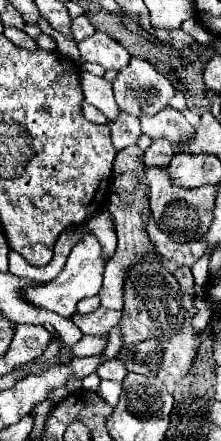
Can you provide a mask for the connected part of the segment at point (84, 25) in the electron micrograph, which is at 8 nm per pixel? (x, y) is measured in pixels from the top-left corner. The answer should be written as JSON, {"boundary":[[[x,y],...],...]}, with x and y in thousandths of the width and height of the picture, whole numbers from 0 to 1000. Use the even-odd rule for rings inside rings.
{"boundary":[[[357,36],[321,54],[321,77],[330,77],[339,95],[367,95],[376,86],[430,77],[430,63],[421,63],[421,54],[412,54],[412,45],[394,36]]]}

